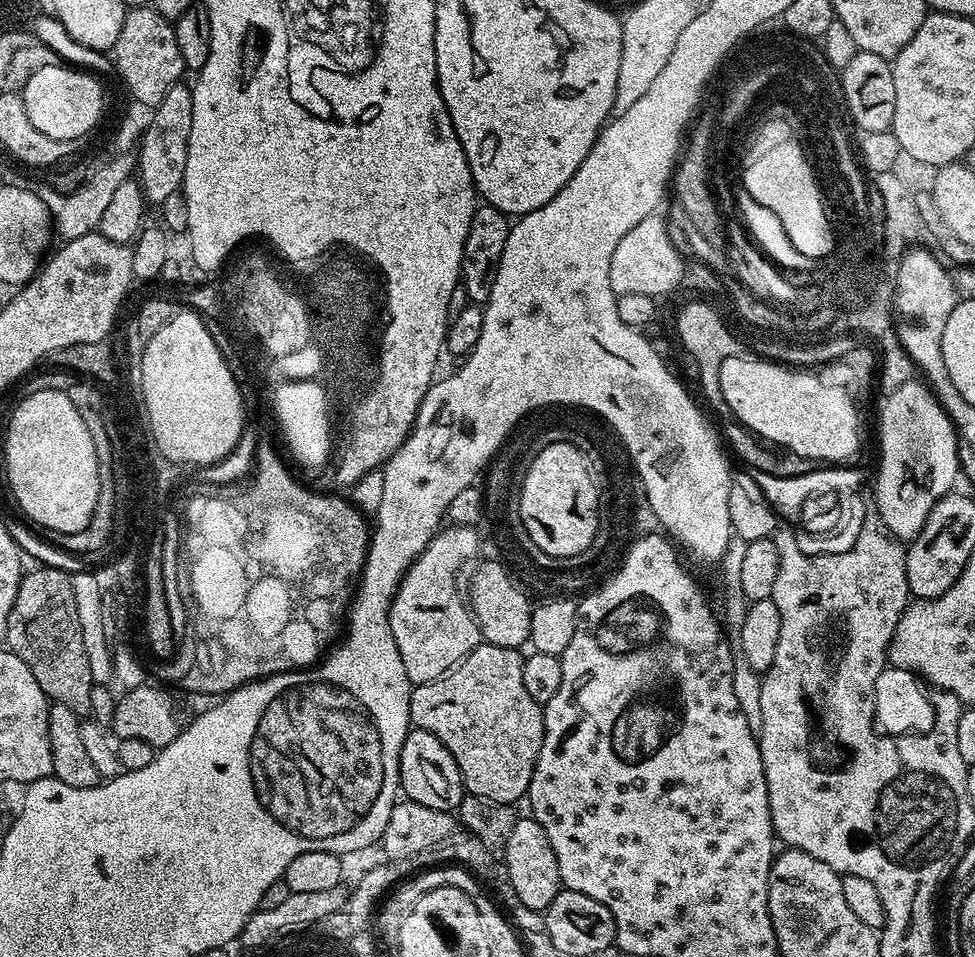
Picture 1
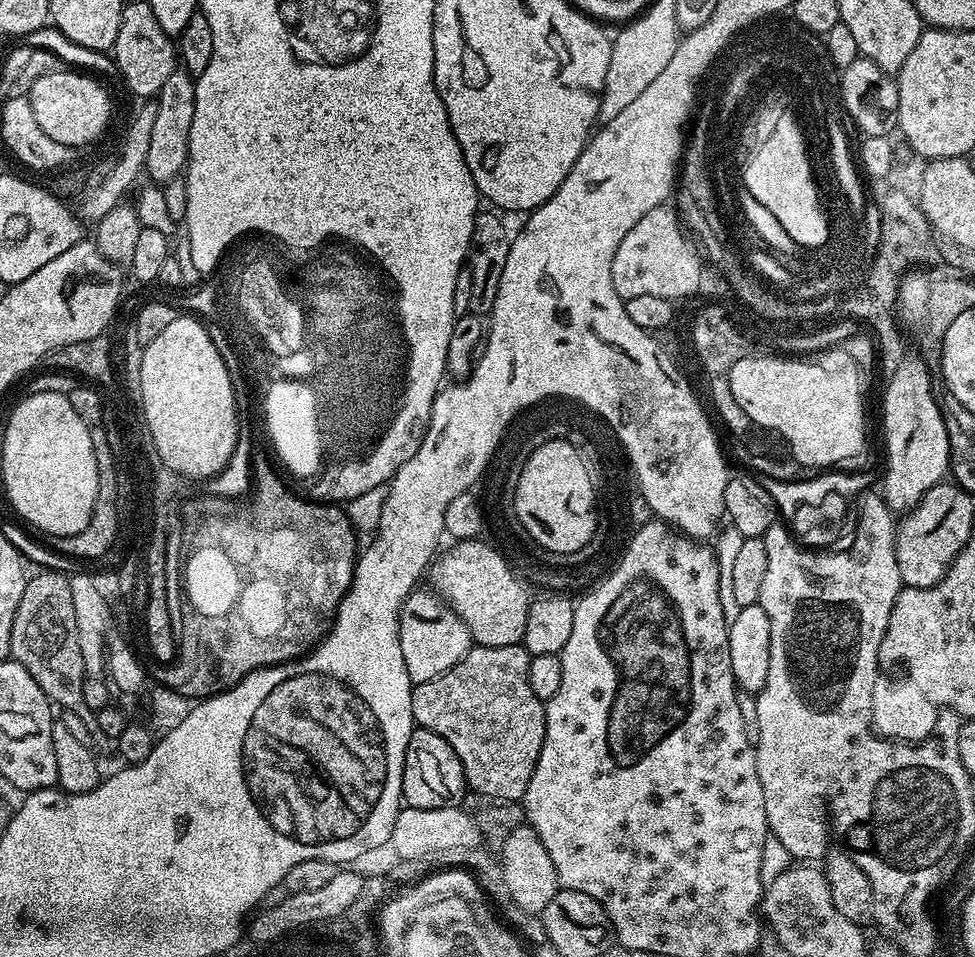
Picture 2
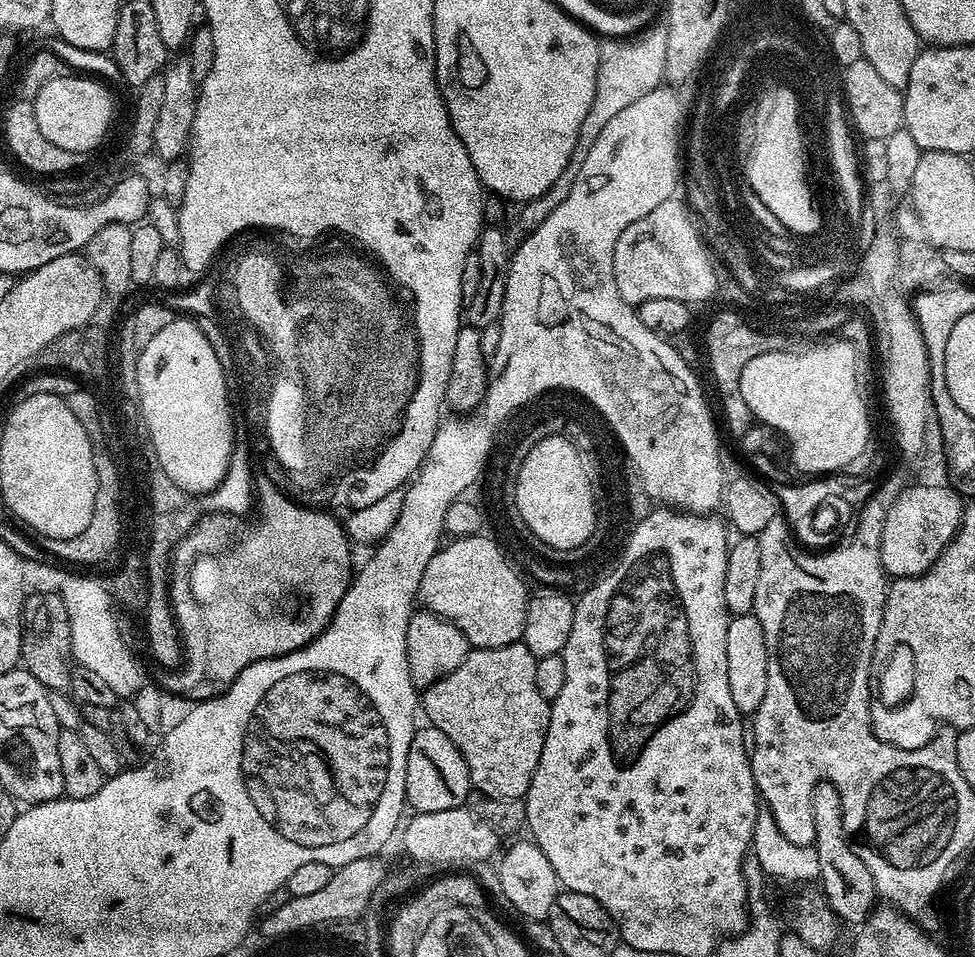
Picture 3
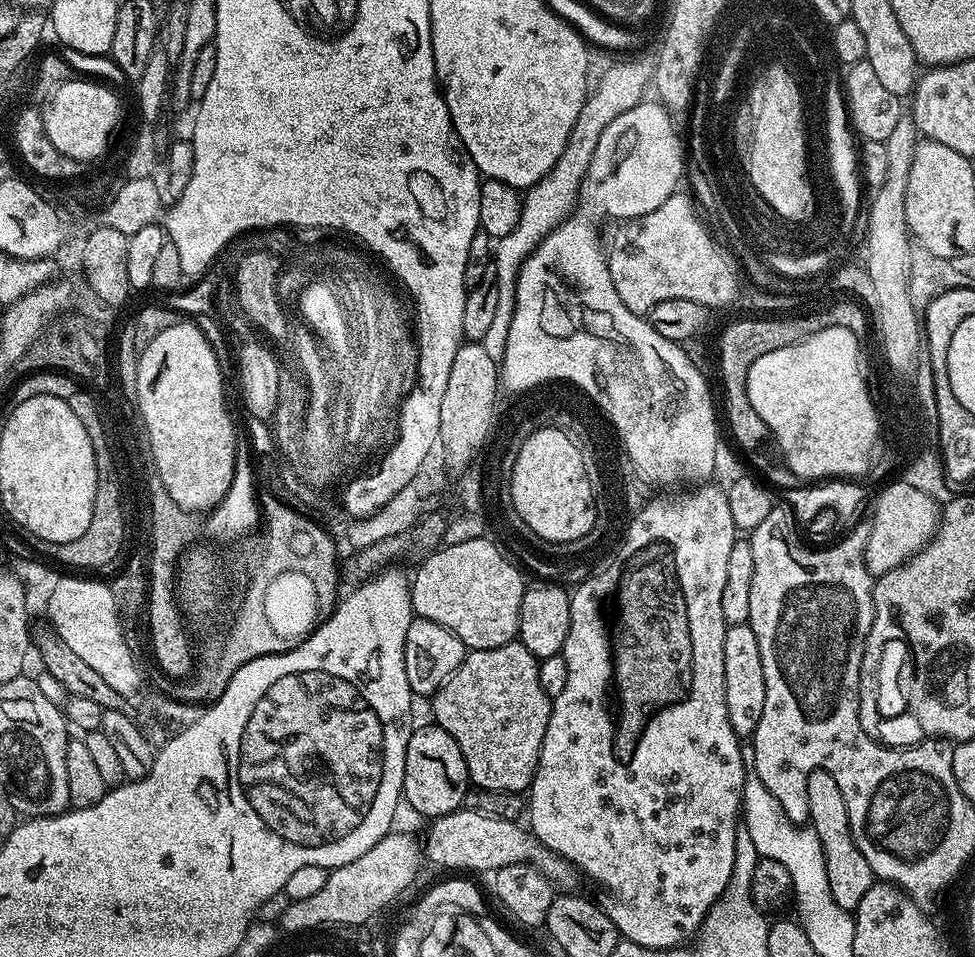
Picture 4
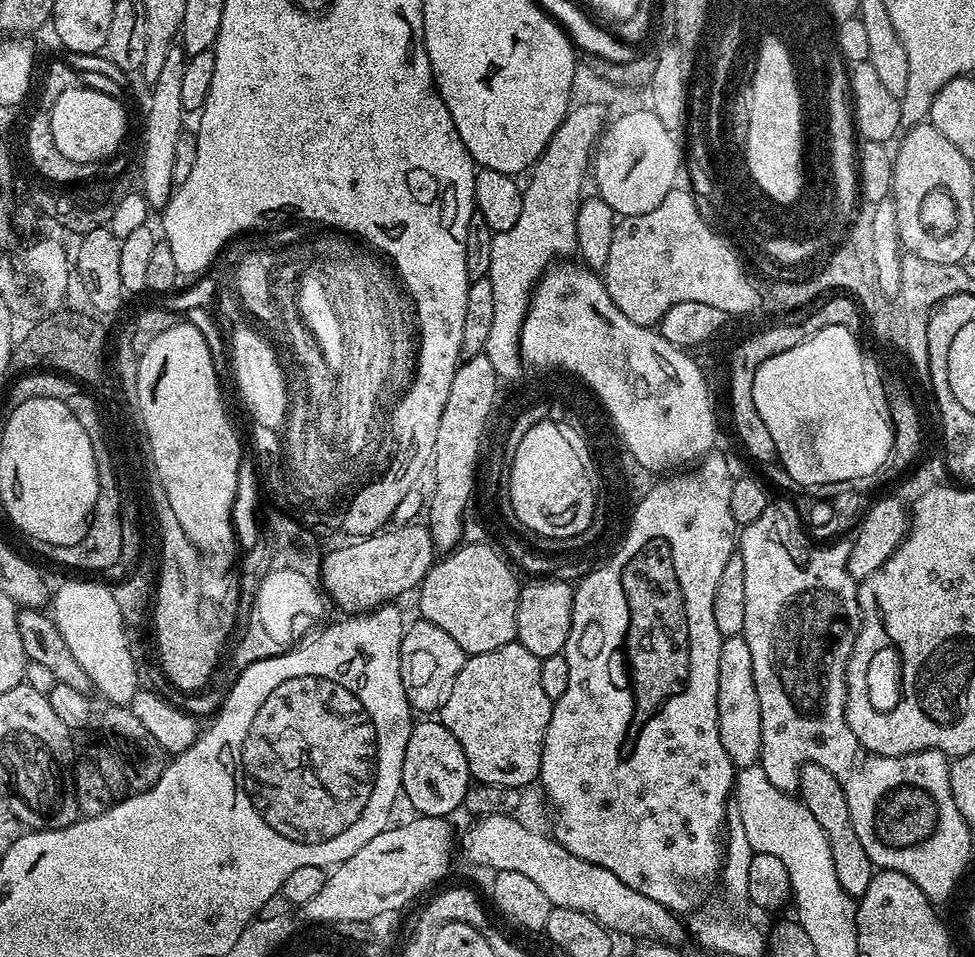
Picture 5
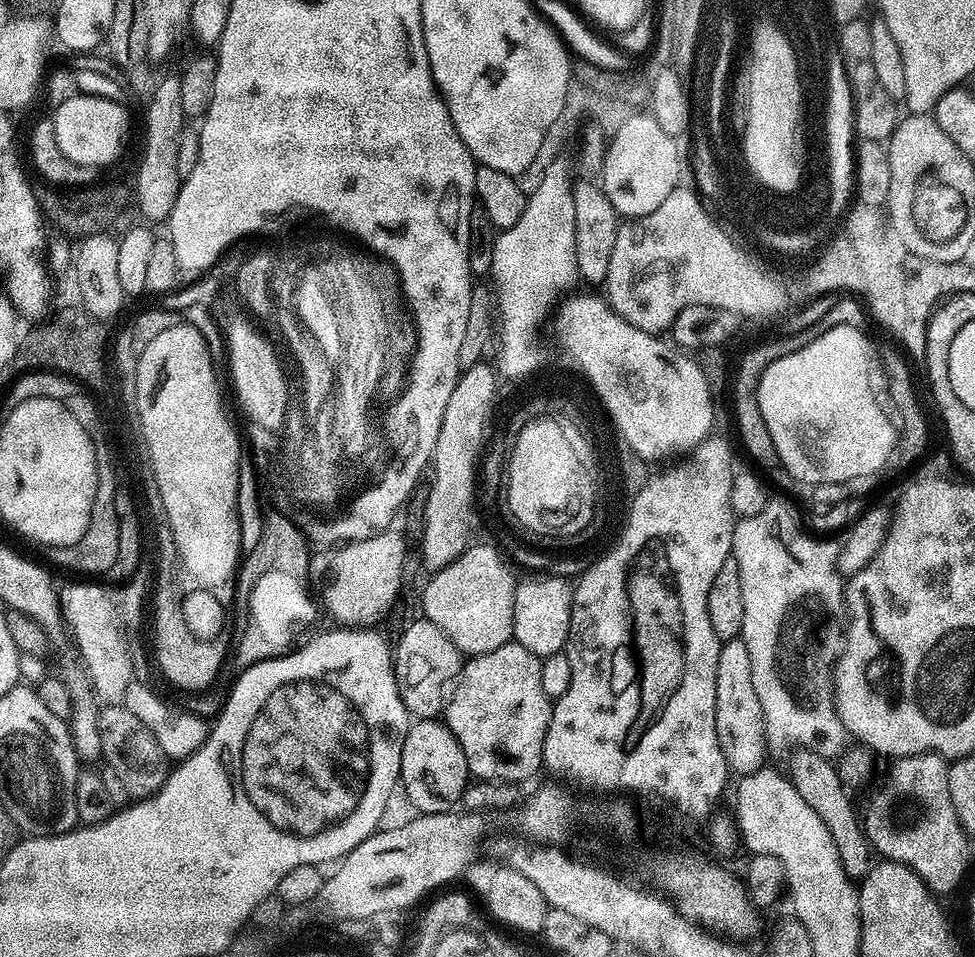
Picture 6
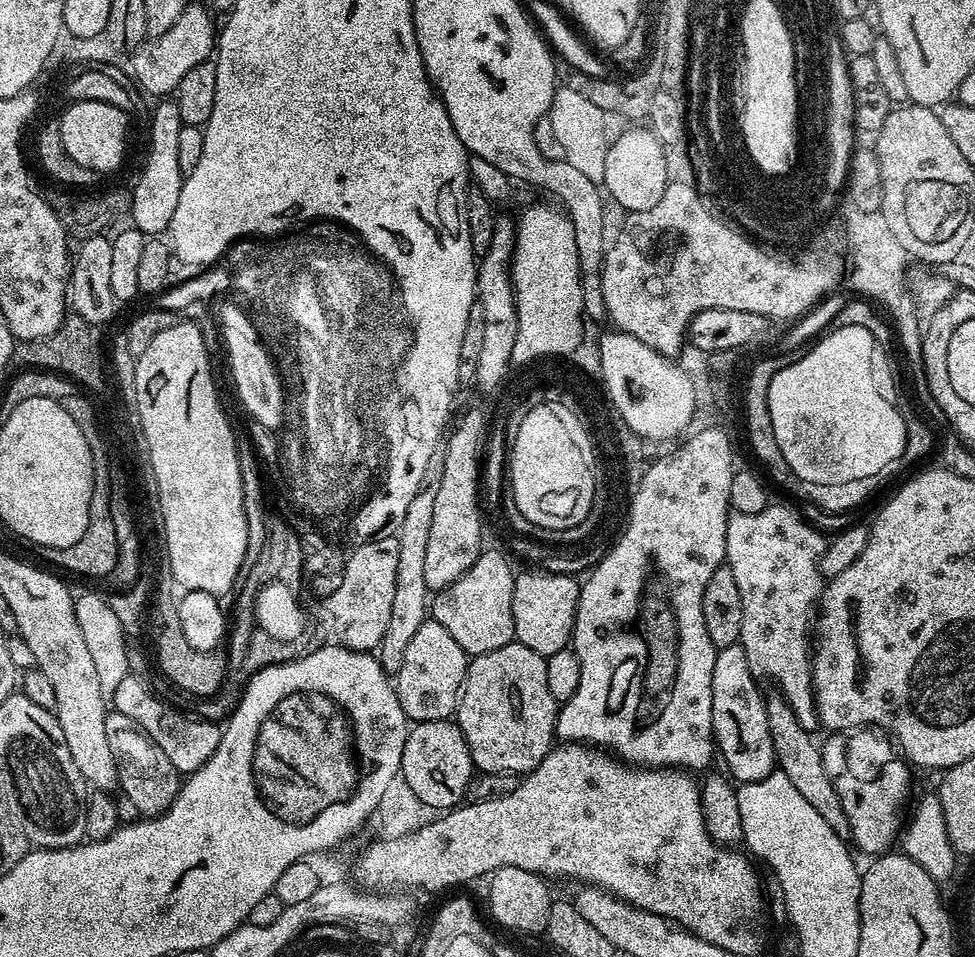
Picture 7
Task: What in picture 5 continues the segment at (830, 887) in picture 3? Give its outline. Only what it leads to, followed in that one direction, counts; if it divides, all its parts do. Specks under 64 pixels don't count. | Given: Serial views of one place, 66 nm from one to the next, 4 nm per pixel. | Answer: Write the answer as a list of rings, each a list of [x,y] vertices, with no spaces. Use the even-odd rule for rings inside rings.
[[[818,764],[802,765],[798,799],[806,806],[806,810],[810,810],[810,814],[814,814],[814,819],[817,820],[818,826],[822,826],[830,842],[830,854],[834,858],[834,874],[838,874],[842,890],[846,890],[846,894],[853,898],[866,894],[866,886],[870,886],[874,866],[866,854],[866,849],[862,847],[862,842],[858,842],[858,834],[854,834],[854,822],[850,822],[850,806],[846,802],[846,794],[838,778]]]

